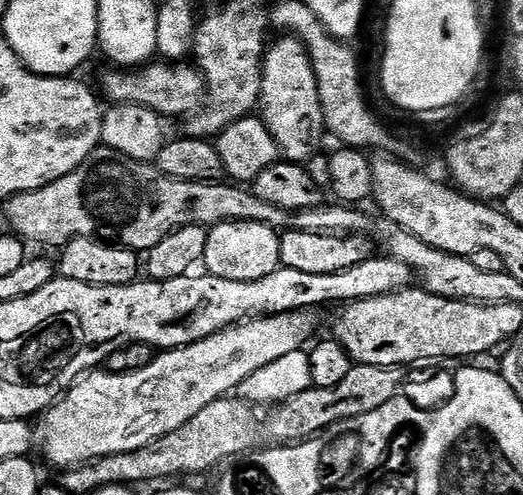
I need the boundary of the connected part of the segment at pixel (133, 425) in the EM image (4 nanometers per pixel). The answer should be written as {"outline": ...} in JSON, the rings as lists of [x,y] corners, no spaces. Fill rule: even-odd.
{"outline":[[[310,310],[252,317],[188,347],[164,350],[145,369],[116,375],[96,369],[84,374],[42,416],[44,457],[58,469],[81,467],[113,453],[141,449],[157,437],[173,433],[173,429],[181,429],[205,405],[230,396],[257,369],[265,369],[265,365],[288,353],[304,350],[319,323],[315,315]]]}

